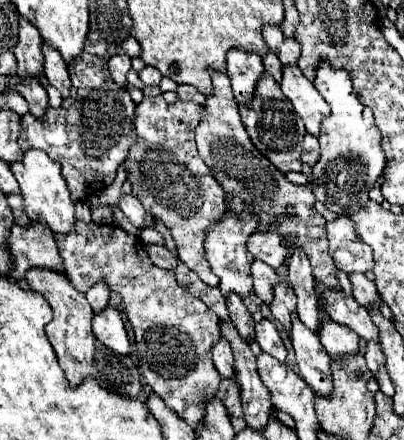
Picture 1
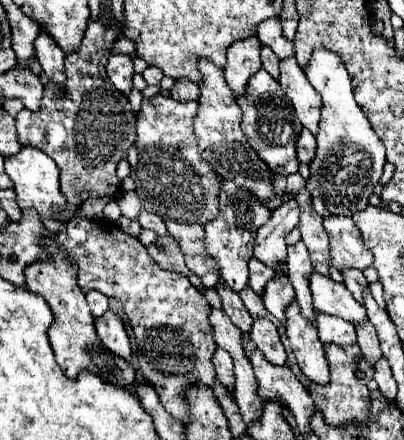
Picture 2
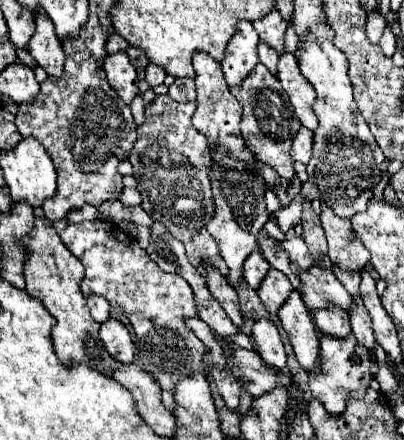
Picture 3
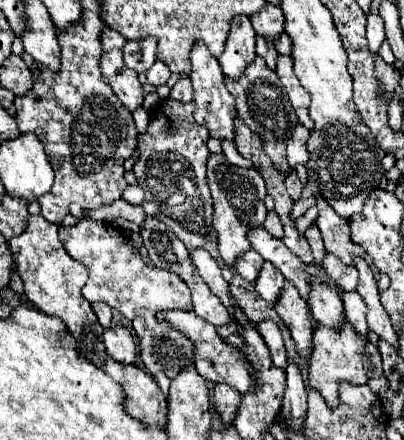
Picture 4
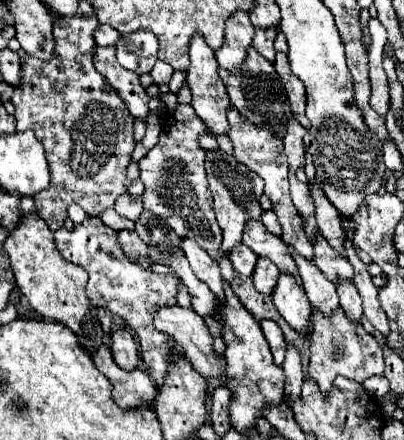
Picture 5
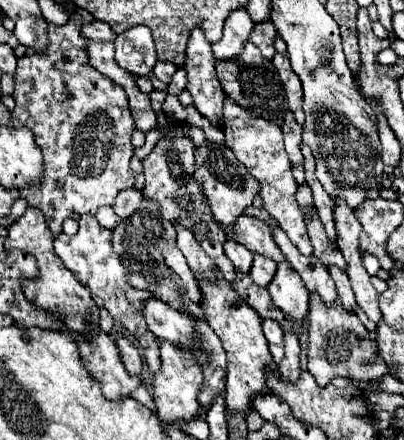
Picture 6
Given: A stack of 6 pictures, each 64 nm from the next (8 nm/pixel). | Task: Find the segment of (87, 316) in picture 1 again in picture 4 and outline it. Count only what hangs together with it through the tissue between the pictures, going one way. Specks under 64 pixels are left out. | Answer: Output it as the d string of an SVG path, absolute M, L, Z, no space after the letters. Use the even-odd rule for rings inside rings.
M30 216L28 218L28 228L20 234L20 236L14 236L10 242L10 252L16 260L16 268L20 268L20 276L24 280L24 294L28 298L28 302L32 302L36 308L40 308L44 314L48 316L56 316L64 322L66 330L74 336L76 340L76 350L80 352L82 358L90 360L94 366L102 368L104 366L104 360L106 360L106 348L102 344L102 326L96 318L96 314L92 312L90 308L90 302L82 296L82 286L86 284L88 280L88 272L84 268L84 264L80 264L78 260L72 260L72 256L68 256L68 252L64 250L64 246L60 244L60 238L58 238L58 226L56 224L50 224L48 220L44 220L42 216Z

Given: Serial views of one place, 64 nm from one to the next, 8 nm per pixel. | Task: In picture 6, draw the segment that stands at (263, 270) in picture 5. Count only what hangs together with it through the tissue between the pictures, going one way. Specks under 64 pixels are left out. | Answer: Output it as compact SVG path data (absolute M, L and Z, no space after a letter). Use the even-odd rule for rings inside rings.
M254 256L250 276L260 288L268 288L268 284L274 278L274 274L276 274L276 262L274 260L268 260L266 256Z

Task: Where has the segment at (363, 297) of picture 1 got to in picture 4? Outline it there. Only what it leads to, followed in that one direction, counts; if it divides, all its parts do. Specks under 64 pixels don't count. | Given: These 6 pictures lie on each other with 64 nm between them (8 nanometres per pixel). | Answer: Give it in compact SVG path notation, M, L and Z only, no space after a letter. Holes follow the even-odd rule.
M326 254L322 268L328 272L328 276L344 290L344 292L352 292L358 286L358 272L354 266L346 266L340 264L340 260L336 260L336 256Z

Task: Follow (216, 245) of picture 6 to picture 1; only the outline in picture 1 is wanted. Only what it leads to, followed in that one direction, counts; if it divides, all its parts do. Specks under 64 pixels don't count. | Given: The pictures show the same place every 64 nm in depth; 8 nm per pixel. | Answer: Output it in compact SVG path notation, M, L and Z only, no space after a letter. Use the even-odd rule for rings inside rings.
M162 96L144 98L136 106L136 132L138 138L124 162L128 182L132 184L132 196L136 196L146 212L162 220L170 230L182 262L194 270L208 286L218 286L218 276L212 274L206 260L204 238L208 228L218 224L224 216L224 198L216 180L208 172L208 166L200 160L194 142L194 128L204 116L204 106L194 102L168 103Z

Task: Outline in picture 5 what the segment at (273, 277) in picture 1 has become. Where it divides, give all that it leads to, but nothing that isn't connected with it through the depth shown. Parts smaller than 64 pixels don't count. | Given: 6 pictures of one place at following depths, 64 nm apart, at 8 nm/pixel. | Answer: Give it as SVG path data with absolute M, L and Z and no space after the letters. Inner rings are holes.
M248 246L244 248L236 248L236 252L232 252L232 256L228 256L234 270L240 272L242 276L252 276L254 268L256 268L256 262L258 262L258 256L256 252L252 252Z

